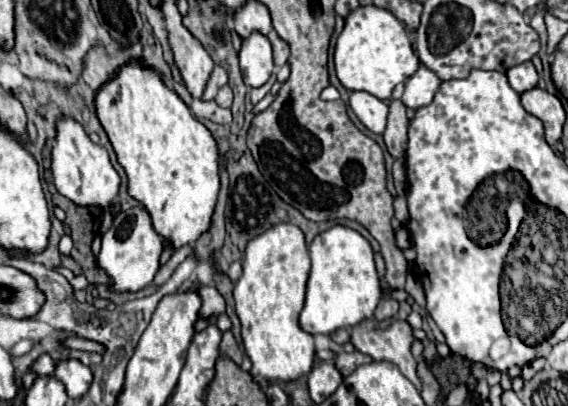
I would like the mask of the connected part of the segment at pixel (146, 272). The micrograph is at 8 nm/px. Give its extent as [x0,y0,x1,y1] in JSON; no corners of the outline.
[98,204,162,292]

